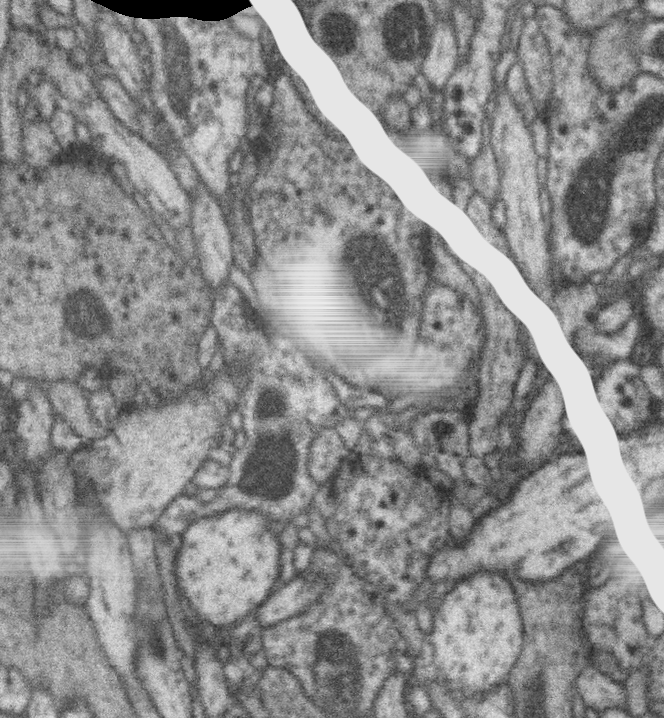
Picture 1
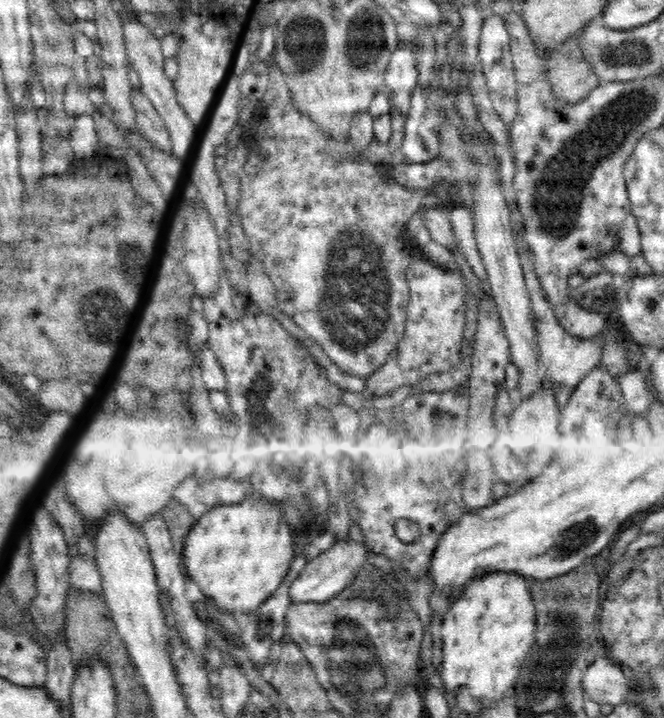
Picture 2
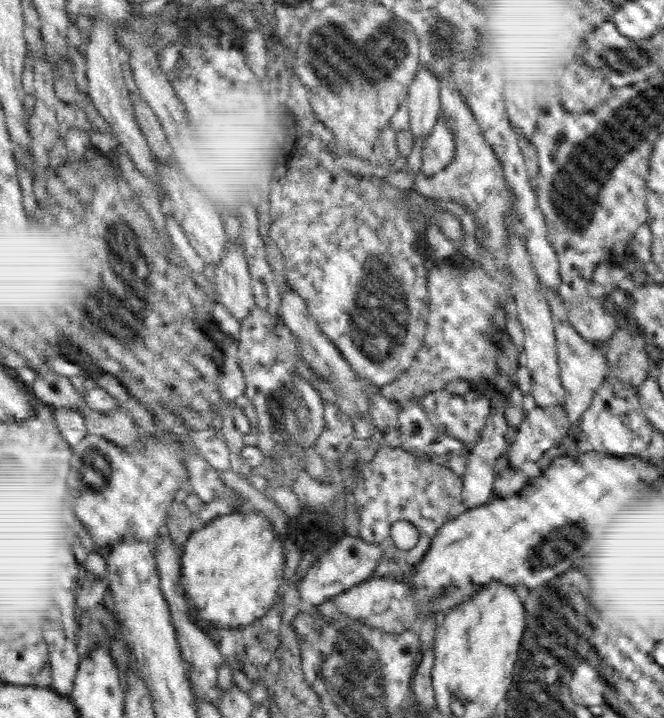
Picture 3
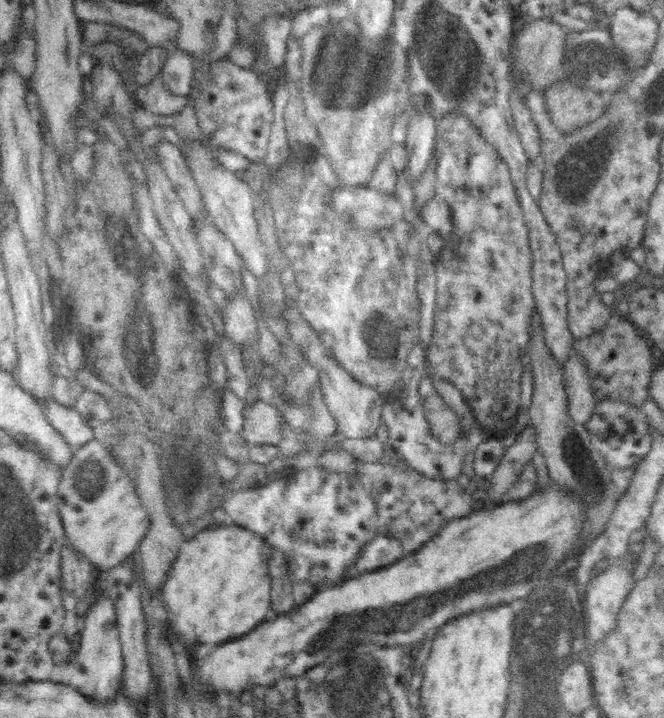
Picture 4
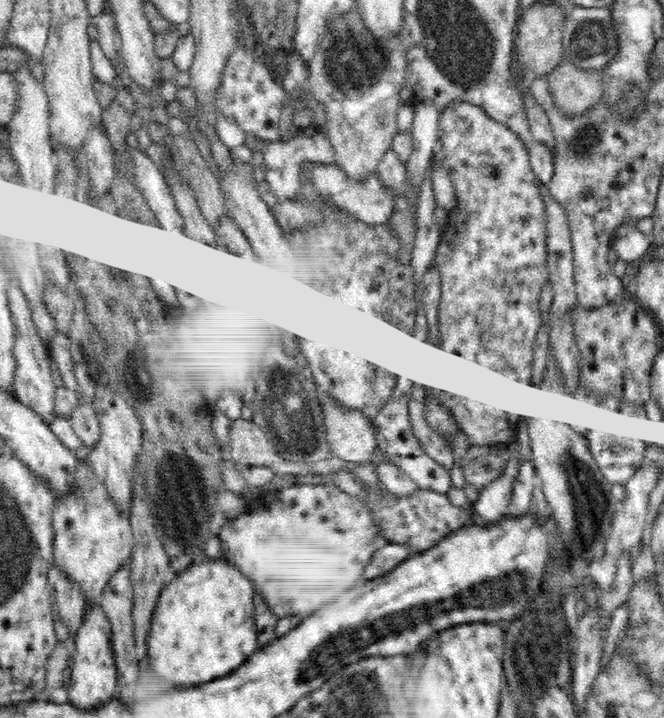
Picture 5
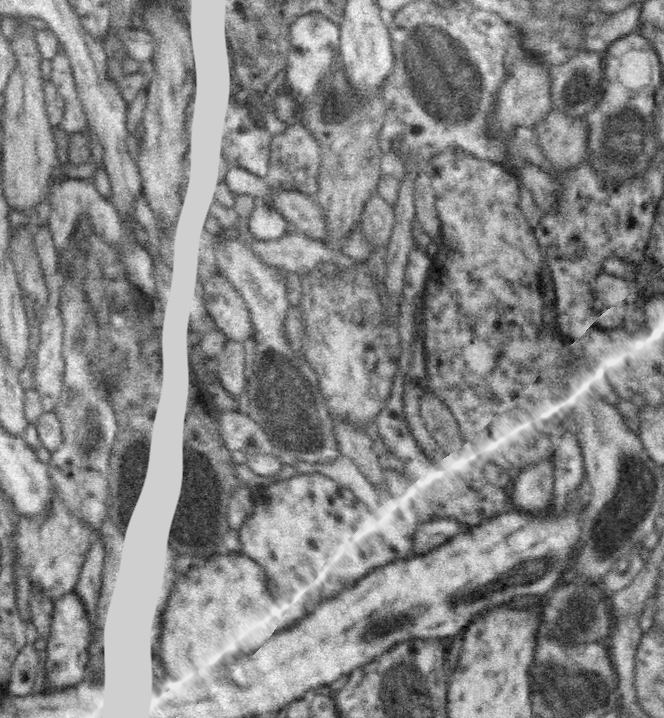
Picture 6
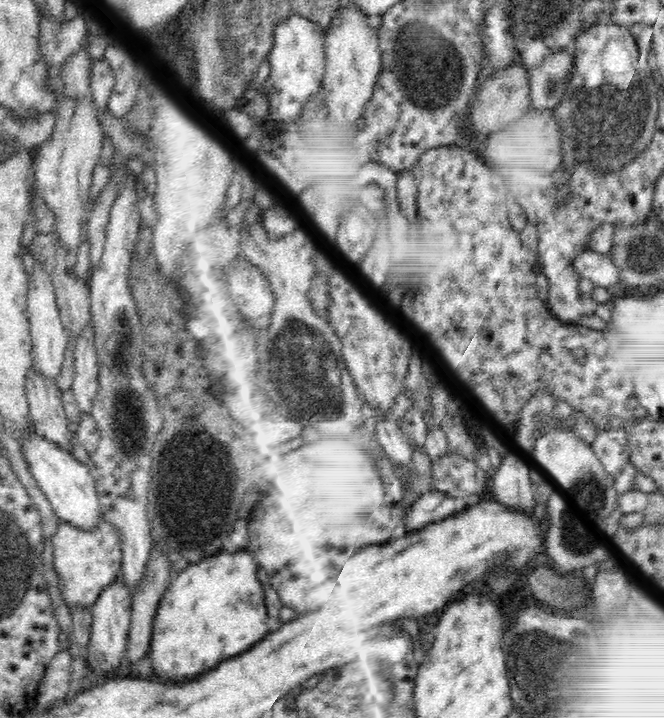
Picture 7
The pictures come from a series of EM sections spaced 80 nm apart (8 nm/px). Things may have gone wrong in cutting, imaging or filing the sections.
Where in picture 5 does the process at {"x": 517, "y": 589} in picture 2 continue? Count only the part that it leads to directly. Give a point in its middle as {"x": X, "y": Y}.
{"x": 457, "y": 704}

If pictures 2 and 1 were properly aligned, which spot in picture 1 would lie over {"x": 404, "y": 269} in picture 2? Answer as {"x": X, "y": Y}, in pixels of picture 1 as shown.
{"x": 414, "y": 285}

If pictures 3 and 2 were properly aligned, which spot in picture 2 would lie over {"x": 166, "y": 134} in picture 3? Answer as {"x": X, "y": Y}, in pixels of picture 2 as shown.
{"x": 176, "y": 143}

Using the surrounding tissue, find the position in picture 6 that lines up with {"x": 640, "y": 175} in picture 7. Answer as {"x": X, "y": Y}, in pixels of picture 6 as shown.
{"x": 642, "y": 203}

